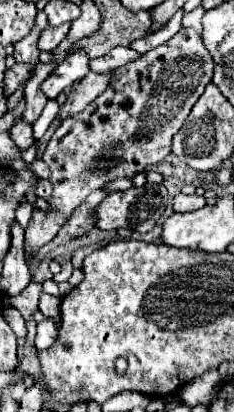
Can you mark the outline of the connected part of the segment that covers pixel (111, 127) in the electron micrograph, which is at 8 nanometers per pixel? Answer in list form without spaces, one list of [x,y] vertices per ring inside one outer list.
[[[180,29],[170,41],[158,45],[156,49],[144,53],[136,61],[130,61],[112,71],[110,83],[102,95],[98,95],[82,113],[70,117],[70,121],[62,121],[62,125],[54,131],[48,147],[44,151],[42,161],[50,169],[48,181],[52,183],[52,195],[48,197],[50,211],[34,211],[30,223],[26,227],[26,251],[32,253],[44,243],[52,241],[60,227],[68,221],[72,211],[96,189],[106,185],[118,177],[134,177],[136,173],[148,169],[150,165],[160,163],[166,155],[170,155],[170,137],[182,127],[194,101],[204,93],[204,87],[210,83],[214,71],[214,63],[210,61],[210,53],[206,51],[202,37],[194,29]]]

